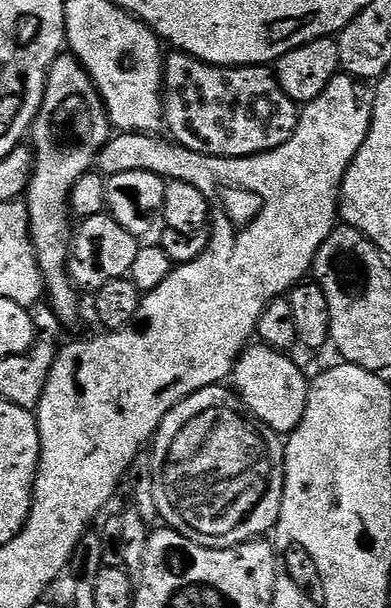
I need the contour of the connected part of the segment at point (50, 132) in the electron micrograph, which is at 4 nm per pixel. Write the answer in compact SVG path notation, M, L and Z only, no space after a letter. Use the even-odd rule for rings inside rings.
M61 53L48 71L42 109L32 123L30 147L34 152L34 174L28 182L26 204L33 247L41 273L44 274L46 299L64 325L79 317L82 298L68 273L68 257L72 253L74 234L74 223L70 218L72 190L83 175L95 168L100 151L113 134L114 128L108 119L108 110L104 108L104 98L98 93L87 69L76 60L75 55Z

